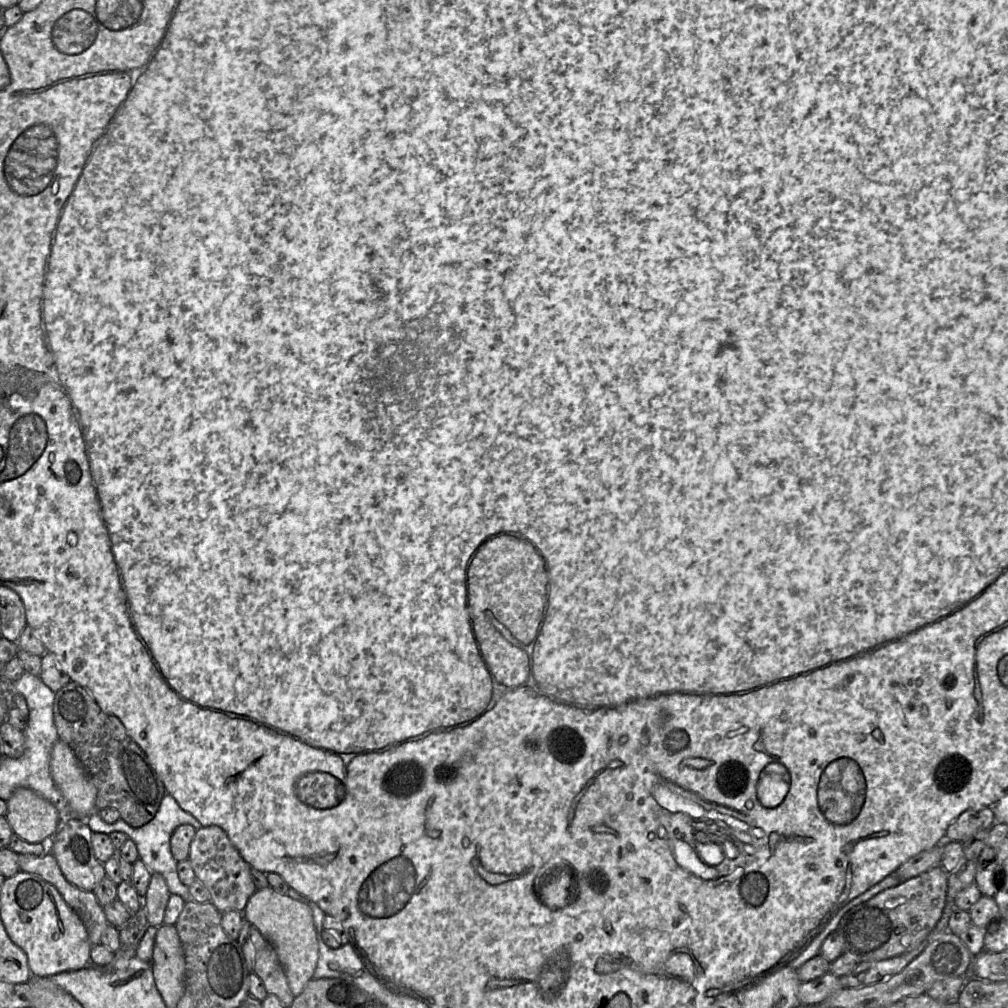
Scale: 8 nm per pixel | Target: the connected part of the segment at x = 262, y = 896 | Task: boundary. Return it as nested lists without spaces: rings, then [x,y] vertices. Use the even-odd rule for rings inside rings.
[[[270,886],[256,890],[247,902],[243,917],[274,947],[293,996],[299,996],[312,979],[319,958],[316,929],[309,906],[275,891]]]

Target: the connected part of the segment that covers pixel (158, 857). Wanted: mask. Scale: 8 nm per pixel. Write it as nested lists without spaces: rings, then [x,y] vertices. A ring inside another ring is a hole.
[[[169,793],[162,799],[155,817],[142,827],[131,827],[121,818],[113,824],[107,824],[102,820],[99,813],[94,813],[85,821],[87,821],[87,825],[93,833],[104,833],[107,835],[112,832],[125,833],[136,844],[139,859],[143,861],[149,871],[152,873],[159,873],[165,878],[169,892],[171,894],[179,895],[185,901],[192,900],[190,899],[189,887],[185,886],[178,877],[177,861],[171,853],[170,839],[173,832],[180,825],[189,824],[193,826],[195,830],[199,830],[202,825],[195,817],[184,811]]]

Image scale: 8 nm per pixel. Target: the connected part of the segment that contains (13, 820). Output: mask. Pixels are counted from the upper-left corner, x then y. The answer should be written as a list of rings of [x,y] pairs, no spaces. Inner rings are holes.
[[[18,788],[7,800],[6,819],[12,831],[29,843],[49,843],[62,824],[62,815],[31,789]]]

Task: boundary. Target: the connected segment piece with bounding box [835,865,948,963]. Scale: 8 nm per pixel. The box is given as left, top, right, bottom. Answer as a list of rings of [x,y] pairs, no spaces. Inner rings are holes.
[[[941,865],[921,873],[899,885],[883,890],[869,900],[851,908],[842,917],[838,931],[844,939],[844,953],[851,954],[857,963],[890,959],[917,948],[927,939],[942,917],[947,903],[948,873]]]

